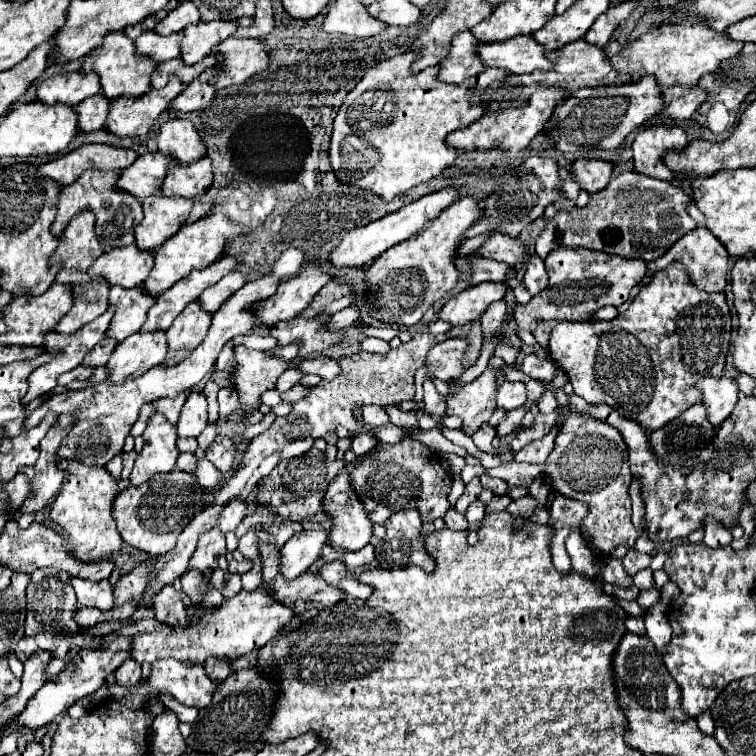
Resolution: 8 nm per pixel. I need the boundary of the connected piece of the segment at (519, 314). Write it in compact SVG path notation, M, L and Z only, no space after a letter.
M583 247L557 249L545 259L549 285L535 295L527 305L517 305L513 317L523 329L529 329L543 349L549 347L549 331L561 321L591 321L591 317L605 305L621 305L627 301L629 291L645 277L645 261L623 261L609 253L595 253Z

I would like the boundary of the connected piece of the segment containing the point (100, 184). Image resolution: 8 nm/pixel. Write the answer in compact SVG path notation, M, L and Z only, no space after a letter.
M87 171L83 173L73 185L67 185L61 189L59 193L59 201L57 201L57 217L51 225L51 233L55 237L59 237L63 233L63 229L69 225L69 221L89 209L95 213L97 221L95 221L95 235L99 237L99 243L101 243L101 249L103 251L111 251L115 247L127 247L131 245L135 239L133 239L133 229L135 225L143 219L143 209L139 205L139 201L129 195L129 193L121 193L119 189L115 189L115 183L117 183L117 175L115 171Z

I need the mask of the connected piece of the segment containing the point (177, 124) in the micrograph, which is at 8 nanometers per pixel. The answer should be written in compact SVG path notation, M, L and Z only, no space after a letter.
M169 119L163 123L157 145L163 155L179 163L195 163L205 155L205 145L189 119Z

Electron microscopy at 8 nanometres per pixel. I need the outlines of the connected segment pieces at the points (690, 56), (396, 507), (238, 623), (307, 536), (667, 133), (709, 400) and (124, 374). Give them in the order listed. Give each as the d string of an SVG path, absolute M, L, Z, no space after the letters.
M687 19L683 23L651 29L639 39L627 43L617 55L609 59L609 63L615 67L617 73L627 73L631 81L637 81L645 75L653 75L661 87L695 87L705 73L711 73L715 65L719 65L727 57L733 57L741 47L743 45L739 43L727 41L727 37L723 39L721 33L715 33L703 23Z
M405 437L393 445L377 443L359 467L351 467L349 479L355 495L363 499L363 511L369 513L371 523L377 525L383 525L395 511L417 509L421 521L429 523L443 517L449 509L447 495L451 491L451 475L441 467L439 455L417 439Z
M255 589L253 593L241 591L233 599L223 601L223 605L211 613L211 618L207 611L195 626L187 625L187 629L169 629L159 621L155 621L153 617L147 617L127 627L121 627L115 633L109 633L105 639L109 641L119 635L131 637L131 659L135 659L139 665L155 663L157 659L163 657L173 657L177 661L203 665L209 657L237 659L263 647L271 637L275 637L275 633L281 631L283 625L289 625L293 617L295 613L291 613L291 609L283 609L283 605L279 605L273 597L267 597L263 589Z
M299 531L279 551L279 573L293 581L319 559L319 551L327 545L327 531Z
M647 127L633 141L635 171L653 179L673 181L675 173L663 163L667 151L683 151L687 135L681 127Z
M701 377L695 387L703 393L701 403L707 409L707 421L719 427L735 407L735 397L739 393L735 381L727 377Z
M133 333L119 343L107 363L109 381L125 383L159 365L167 353L167 339L163 333Z

